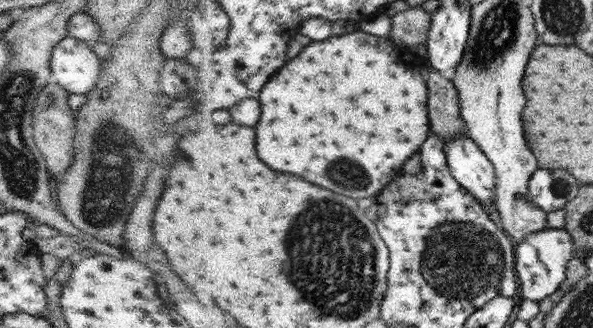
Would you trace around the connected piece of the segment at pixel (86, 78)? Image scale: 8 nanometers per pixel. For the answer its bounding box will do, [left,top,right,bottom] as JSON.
[50,35,101,96]

